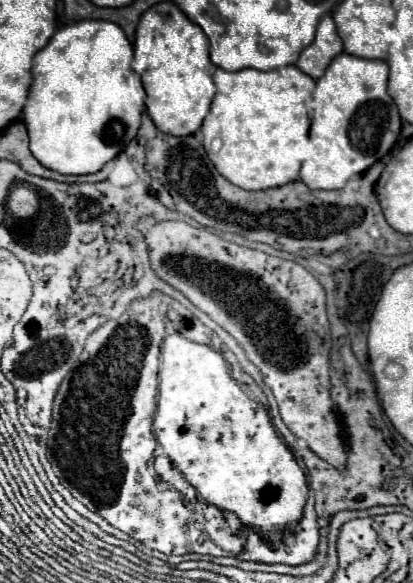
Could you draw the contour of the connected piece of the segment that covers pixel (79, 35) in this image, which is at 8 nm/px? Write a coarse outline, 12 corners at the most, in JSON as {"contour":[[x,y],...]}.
{"contour":[[114,22],[56,30],[32,60],[30,152],[92,174],[148,114]]}

